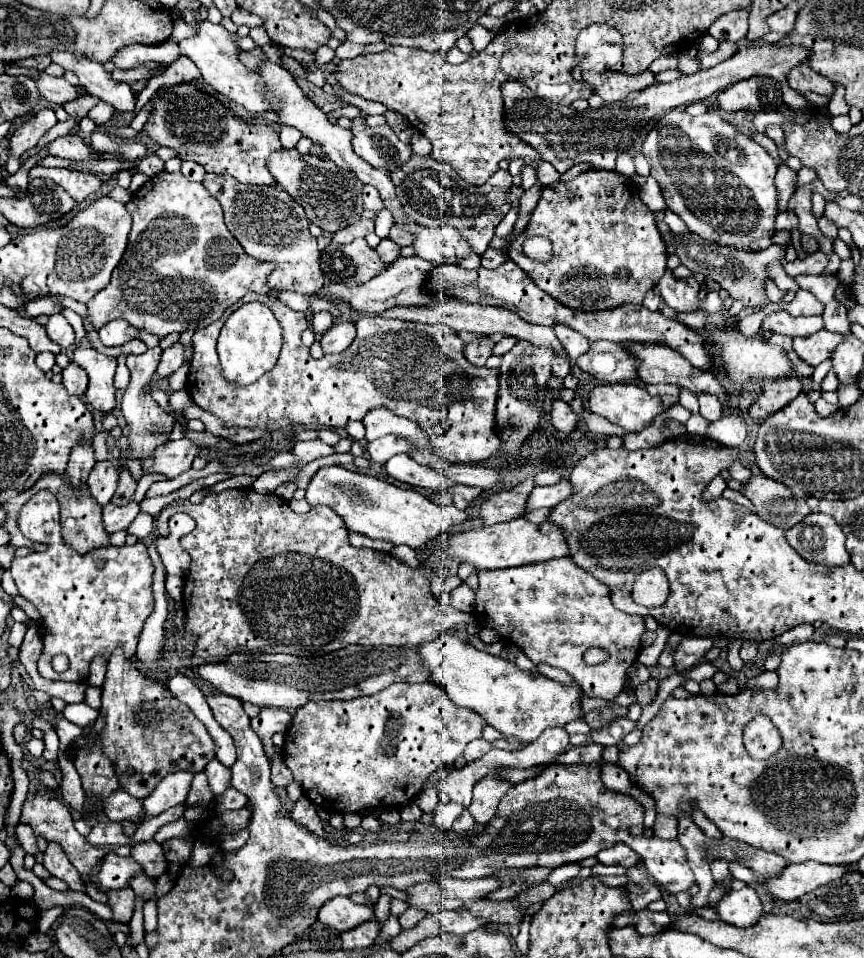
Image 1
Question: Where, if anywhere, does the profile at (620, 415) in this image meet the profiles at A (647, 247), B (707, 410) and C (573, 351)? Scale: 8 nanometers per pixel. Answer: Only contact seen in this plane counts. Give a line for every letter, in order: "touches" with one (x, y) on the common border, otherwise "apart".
A: apart
B: apart
C: apart

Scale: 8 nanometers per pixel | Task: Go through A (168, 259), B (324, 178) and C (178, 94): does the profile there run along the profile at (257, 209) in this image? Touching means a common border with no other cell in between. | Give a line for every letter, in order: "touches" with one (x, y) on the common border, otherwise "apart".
A: touches (238, 240)
B: touches (294, 200)
C: touches (239, 180)

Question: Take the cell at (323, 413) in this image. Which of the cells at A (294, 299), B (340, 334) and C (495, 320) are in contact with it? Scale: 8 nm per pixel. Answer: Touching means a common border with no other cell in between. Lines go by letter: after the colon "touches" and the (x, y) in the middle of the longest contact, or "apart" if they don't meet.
A: touches (290, 307)
B: touches (348, 345)
C: touches (421, 322)

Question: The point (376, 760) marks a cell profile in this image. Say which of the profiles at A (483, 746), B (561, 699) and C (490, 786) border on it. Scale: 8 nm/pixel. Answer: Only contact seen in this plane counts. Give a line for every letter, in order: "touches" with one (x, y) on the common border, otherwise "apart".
A: touches (469, 742)
B: touches (454, 702)
C: apart

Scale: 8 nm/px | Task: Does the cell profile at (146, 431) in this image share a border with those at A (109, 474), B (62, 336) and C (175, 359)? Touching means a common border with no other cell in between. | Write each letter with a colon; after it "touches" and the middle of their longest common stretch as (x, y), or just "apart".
A: apart
B: apart
C: touches (159, 362)

